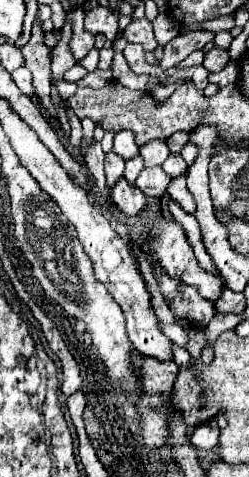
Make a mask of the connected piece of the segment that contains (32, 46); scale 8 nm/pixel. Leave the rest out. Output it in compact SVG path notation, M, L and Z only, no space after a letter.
M40 17L34 19L32 25L32 37L30 41L22 47L22 55L24 55L24 65L32 71L34 79L34 93L38 95L38 99L42 101L42 105L48 109L50 115L58 115L56 107L50 99L50 47L44 45L44 31L42 31L42 21Z

